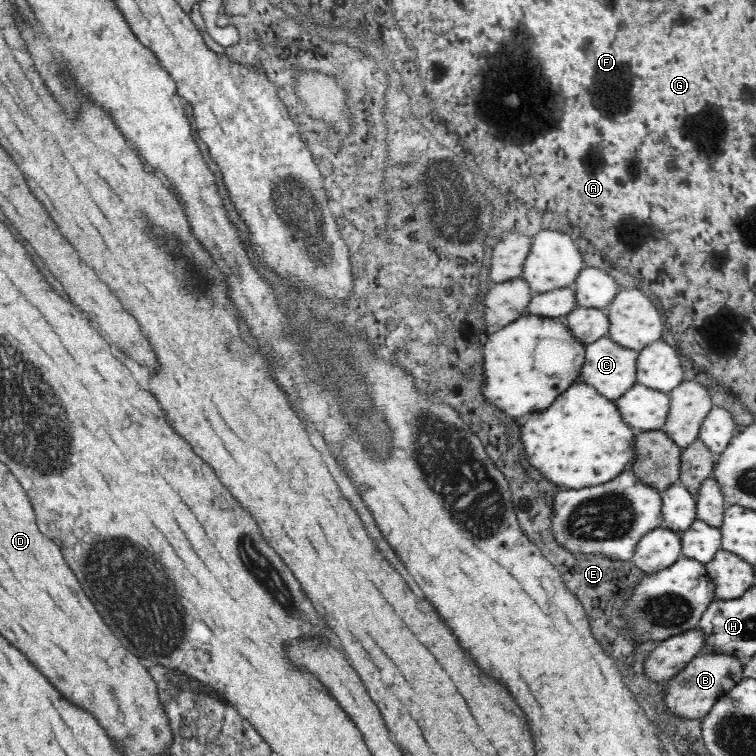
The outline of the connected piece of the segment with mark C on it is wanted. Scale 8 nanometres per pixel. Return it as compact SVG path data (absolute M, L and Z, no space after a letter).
M608 336L602 337L586 345L586 362L582 368L580 382L593 386L602 396L616 401L638 383L638 375L636 375L638 356L640 351L626 348Z

